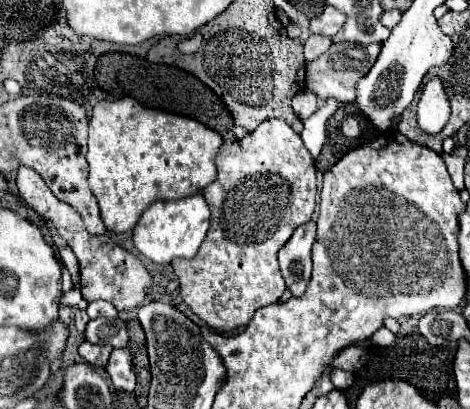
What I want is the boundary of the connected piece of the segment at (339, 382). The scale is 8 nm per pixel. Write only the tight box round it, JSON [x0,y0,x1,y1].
[331,370,355,390]

